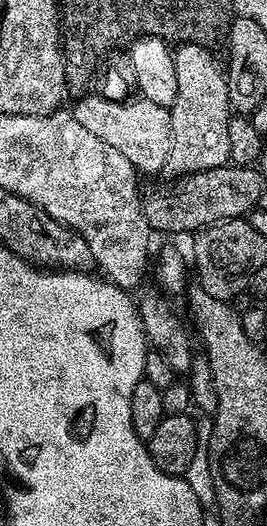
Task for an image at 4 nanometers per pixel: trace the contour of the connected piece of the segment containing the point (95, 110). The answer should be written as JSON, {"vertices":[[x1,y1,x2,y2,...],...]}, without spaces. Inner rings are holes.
{"vertices":[[99,95,88,96,81,96,75,102,77,105,71,106,70,112,74,119,107,146,114,147,119,154,124,155,141,174,159,174,166,159,170,159,170,110,158,107,158,103,150,103,141,96,126,101,111,101]]}

